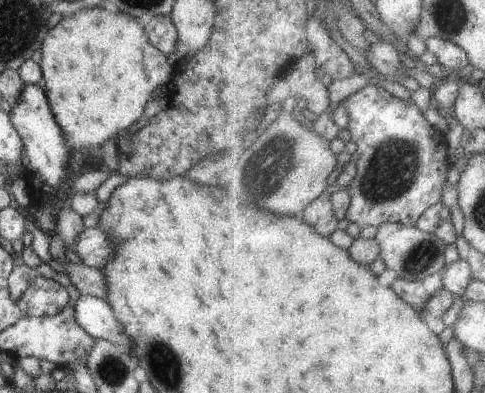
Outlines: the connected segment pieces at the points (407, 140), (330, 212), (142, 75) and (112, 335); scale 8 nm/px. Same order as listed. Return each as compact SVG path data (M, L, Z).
M377 82L350 96L346 108L350 113L348 129L358 146L355 155L358 172L348 187L353 203L347 218L362 228L372 225L381 227L388 223L416 226L430 208L444 200L444 184L448 180L448 168L452 165L454 154L446 133L432 126L423 110L412 99L397 98Z
M326 191L305 210L303 218L325 237L331 237L338 230L340 220L337 215L333 194Z
M101 7L78 9L62 17L56 26L49 28L40 51L42 87L54 118L62 132L69 136L69 148L81 151L86 161L96 160L100 146L112 136L118 134L121 138L132 131L154 90L168 84L174 74L173 64L150 42L144 25L122 11L109 12Z
M80 295L74 305L75 321L92 338L118 343L128 354L132 341L123 333L122 325L106 299Z

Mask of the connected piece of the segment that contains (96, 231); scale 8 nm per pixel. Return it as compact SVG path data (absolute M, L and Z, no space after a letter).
M99 227L84 229L71 246L82 264L99 269L115 253L109 236Z

